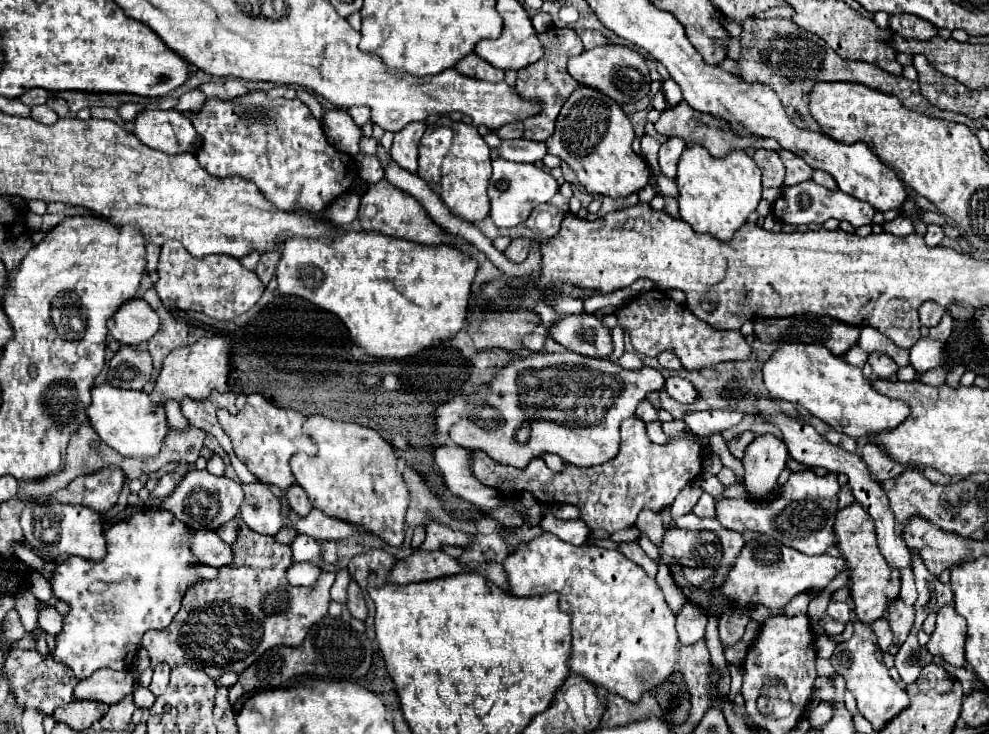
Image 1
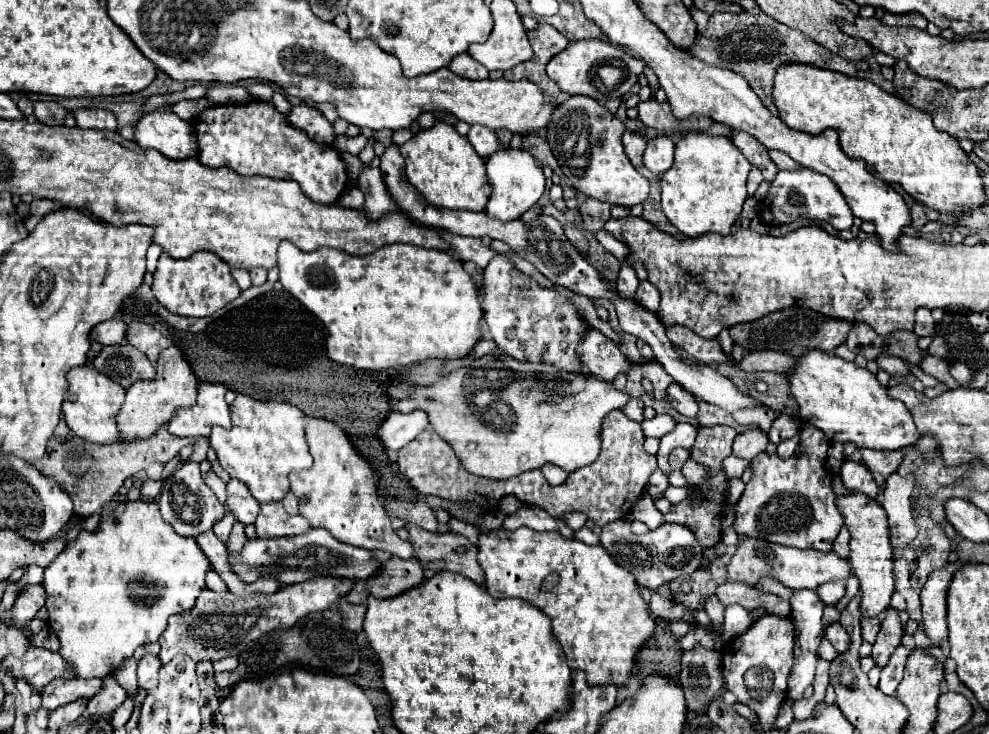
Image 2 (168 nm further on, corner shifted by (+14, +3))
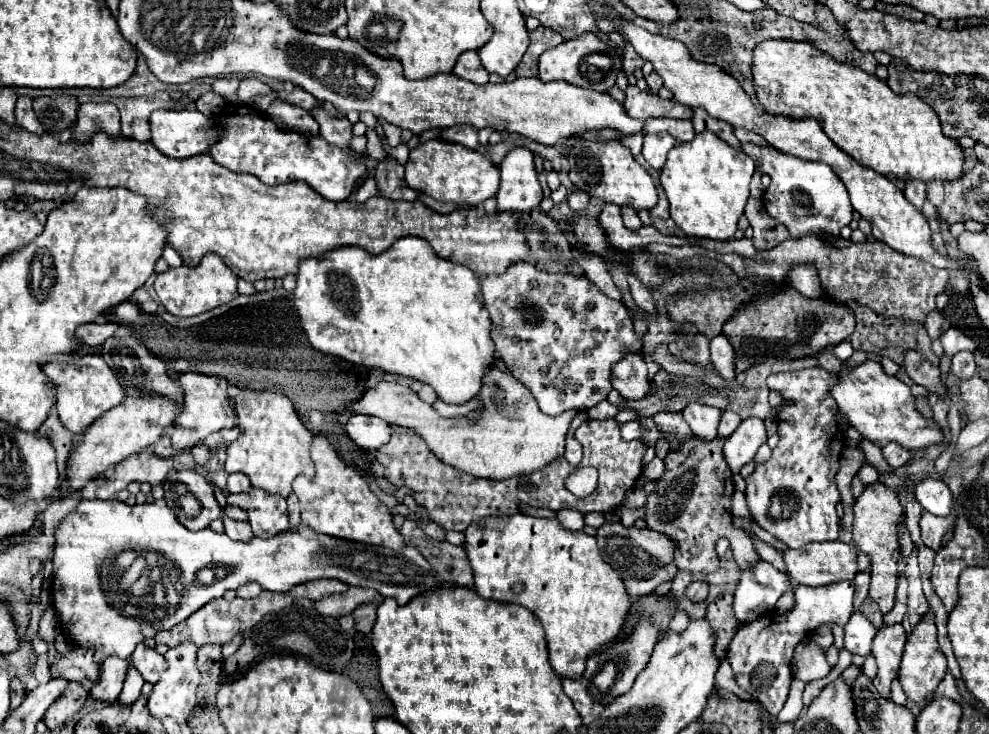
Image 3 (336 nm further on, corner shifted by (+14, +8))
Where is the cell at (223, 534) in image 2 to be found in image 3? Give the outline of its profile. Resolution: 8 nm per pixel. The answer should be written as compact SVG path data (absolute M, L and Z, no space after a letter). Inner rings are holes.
M224 516L224 528L226 528L226 534L234 540L250 540L254 536L248 522L236 522L228 516Z

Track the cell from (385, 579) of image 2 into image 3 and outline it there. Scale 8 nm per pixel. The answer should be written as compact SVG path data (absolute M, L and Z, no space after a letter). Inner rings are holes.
M352 586L348 592L344 594L334 594L328 598L322 598L314 604L316 612L320 612L322 616L332 616L332 618L342 618L352 614L360 604L366 602L374 602L378 598L376 590L370 588L356 588Z

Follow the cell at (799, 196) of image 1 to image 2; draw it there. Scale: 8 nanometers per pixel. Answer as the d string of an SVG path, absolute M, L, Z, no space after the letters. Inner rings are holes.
M810 169L778 171L766 199L762 201L760 217L768 225L782 225L782 223L798 221L798 219L822 219L830 223L834 229L850 229L854 219L848 203L844 201L842 193L834 187L834 183L822 173L816 173Z

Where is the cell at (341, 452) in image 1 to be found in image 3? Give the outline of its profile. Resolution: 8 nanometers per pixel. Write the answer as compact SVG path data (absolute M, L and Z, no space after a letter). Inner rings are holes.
M314 436L310 452L316 466L314 480L300 476L294 482L294 494L298 496L302 508L302 522L318 534L400 550L404 546L404 538L394 528L390 510L368 488L366 480L340 460L336 450L324 436Z

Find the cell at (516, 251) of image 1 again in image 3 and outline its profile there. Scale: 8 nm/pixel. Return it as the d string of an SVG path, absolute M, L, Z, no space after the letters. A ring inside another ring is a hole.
M518 262L508 274L484 278L482 294L492 318L492 340L500 360L512 370L516 380L532 392L540 410L550 416L566 410L584 412L606 400L612 390L612 366L626 354L640 354L644 348L644 340L636 336L632 328L628 308L602 294L584 274L548 274L528 262Z

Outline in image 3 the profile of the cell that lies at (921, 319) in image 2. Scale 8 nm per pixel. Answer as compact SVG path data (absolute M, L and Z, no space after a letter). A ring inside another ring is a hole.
M932 310L924 320L924 328L928 330L930 338L934 340L934 338L940 338L950 328L950 322L938 310Z

